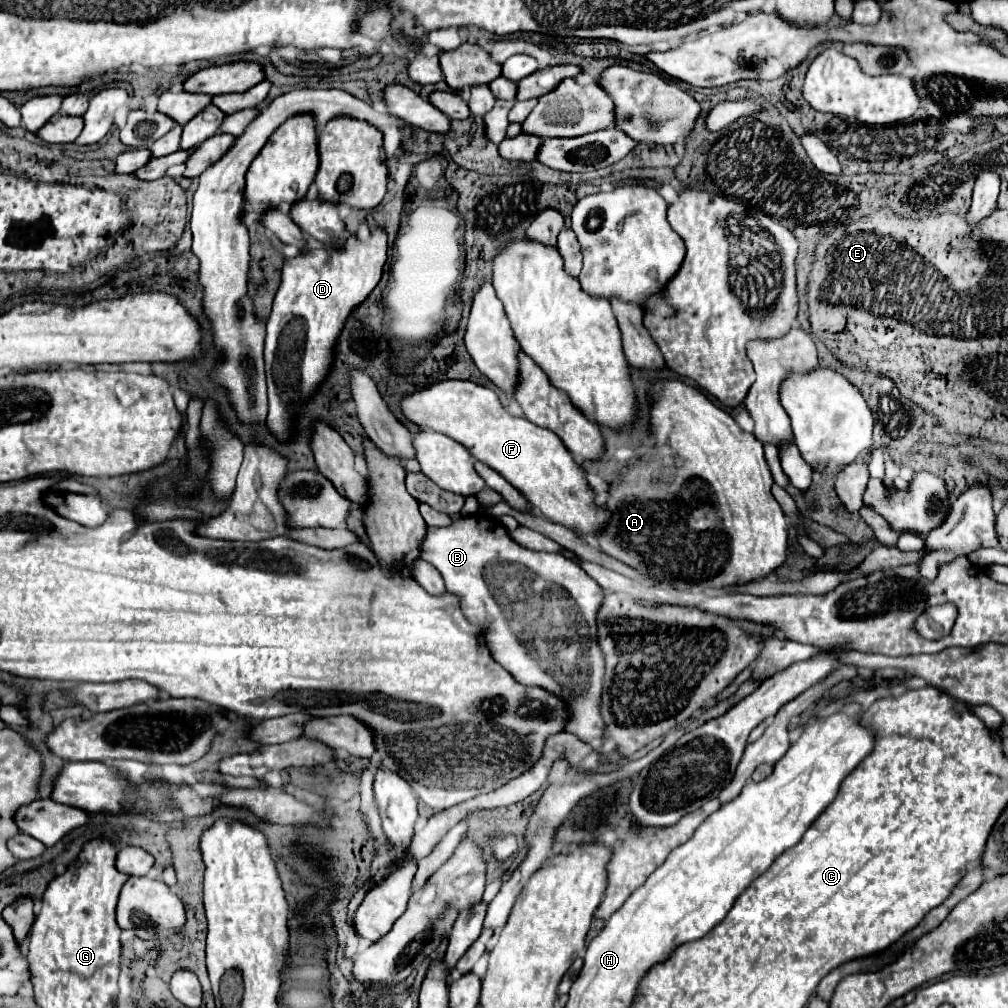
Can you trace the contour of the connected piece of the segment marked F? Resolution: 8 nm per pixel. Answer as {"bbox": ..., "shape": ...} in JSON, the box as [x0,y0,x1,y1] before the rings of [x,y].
{"bbox":[401,379,609,541],"shape":[[[463,379],[437,381],[403,397],[401,413],[411,423],[461,443],[477,461],[509,479],[549,521],[579,529],[589,541],[593,541],[595,533],[607,523],[609,513],[595,505],[595,493],[585,481],[581,465],[573,461],[561,439],[525,417],[511,415],[493,389]]]}

